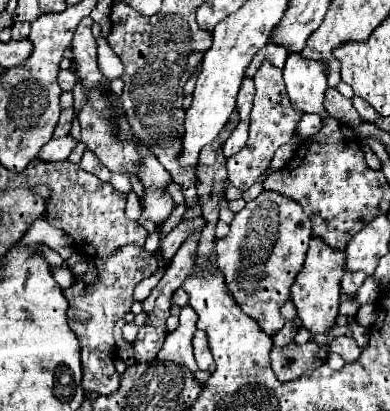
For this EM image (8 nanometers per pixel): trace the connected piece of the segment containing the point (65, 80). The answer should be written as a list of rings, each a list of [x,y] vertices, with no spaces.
[[[70,69],[60,70],[58,74],[58,83],[62,91],[71,91],[74,85],[76,84],[77,78],[71,72]]]

